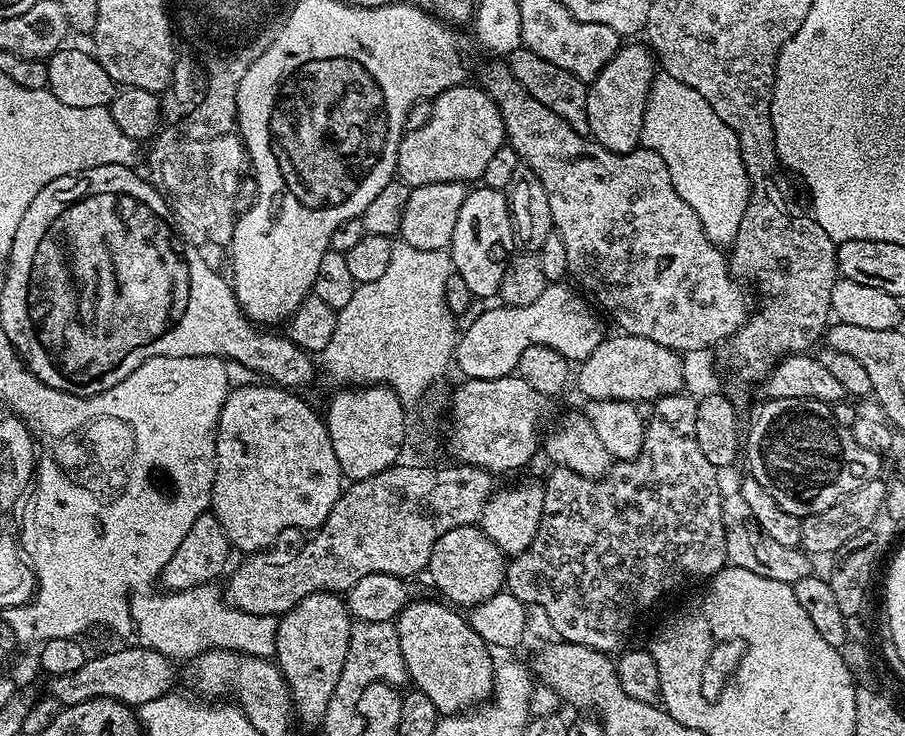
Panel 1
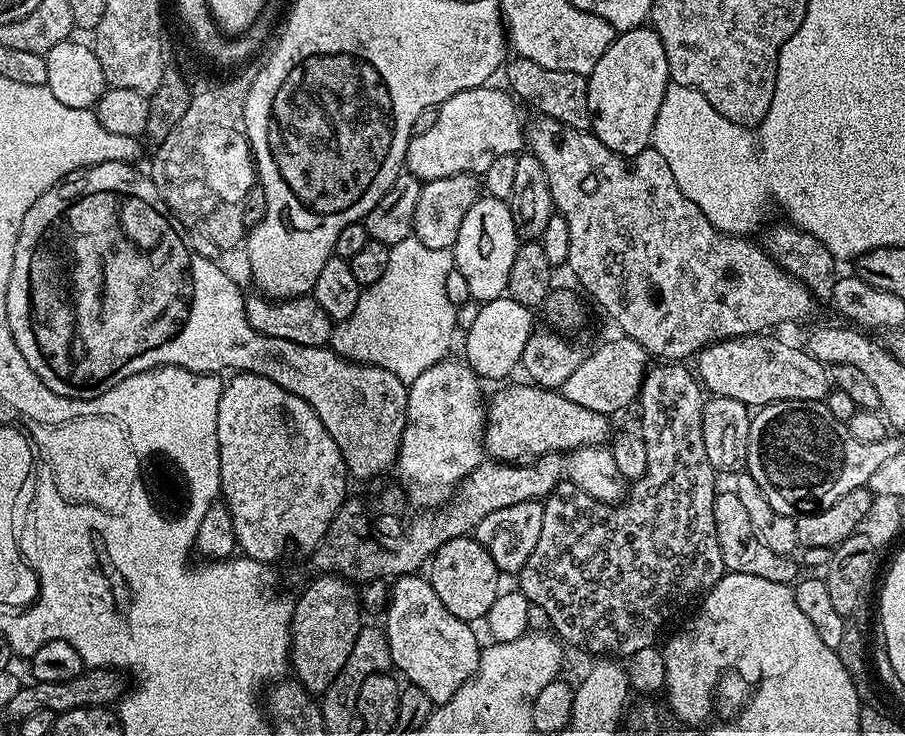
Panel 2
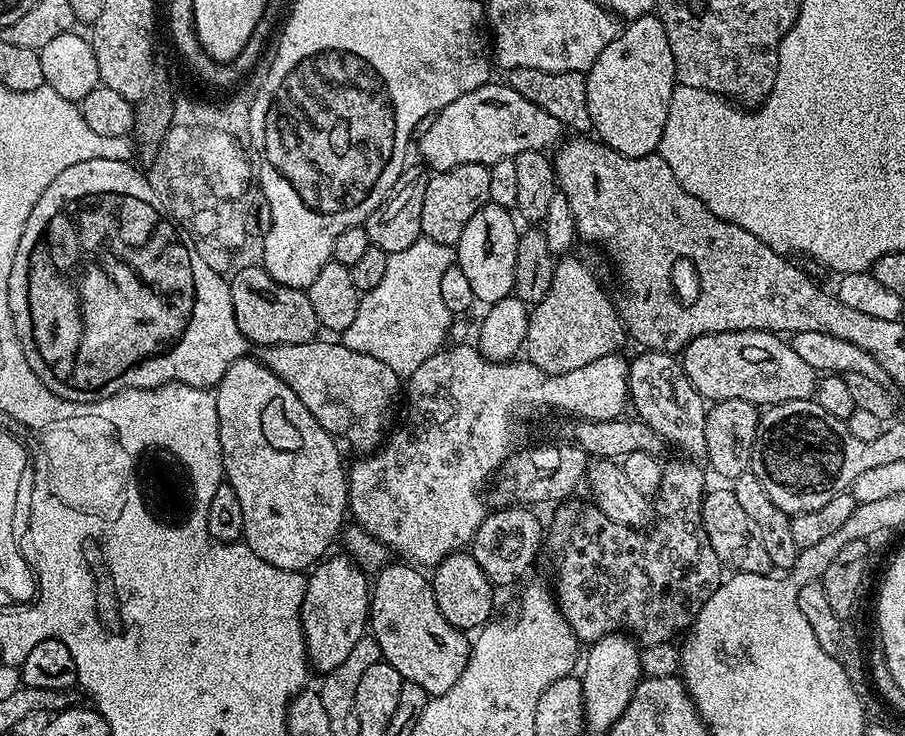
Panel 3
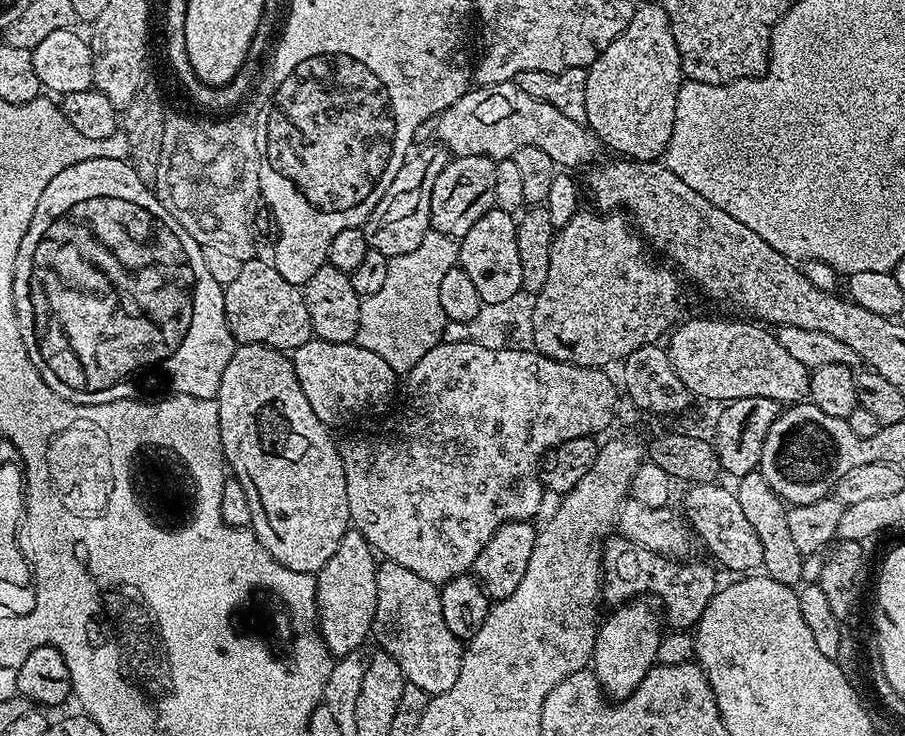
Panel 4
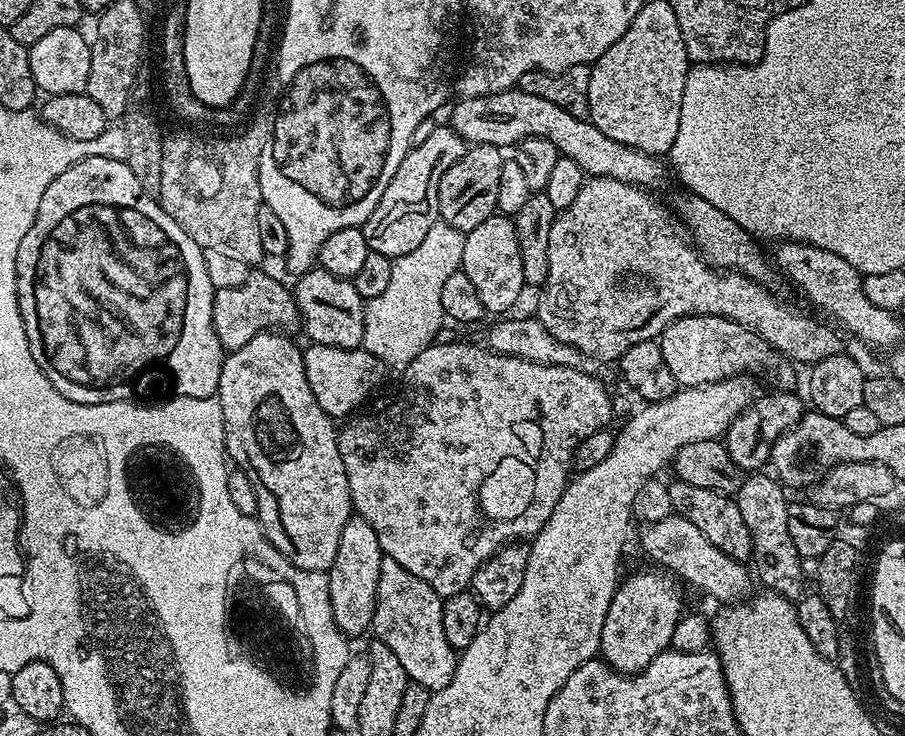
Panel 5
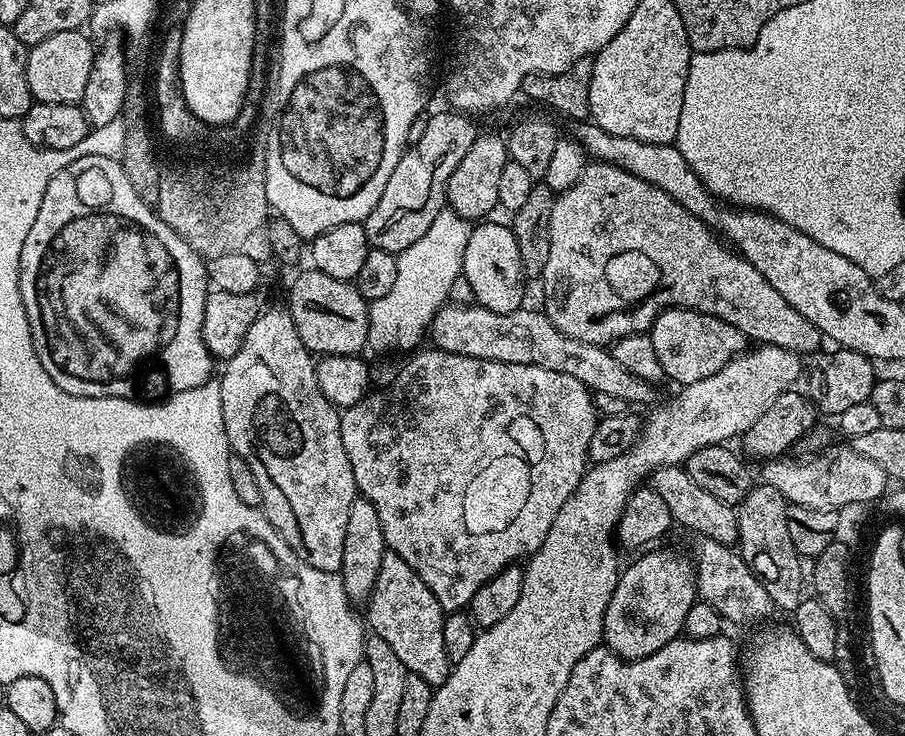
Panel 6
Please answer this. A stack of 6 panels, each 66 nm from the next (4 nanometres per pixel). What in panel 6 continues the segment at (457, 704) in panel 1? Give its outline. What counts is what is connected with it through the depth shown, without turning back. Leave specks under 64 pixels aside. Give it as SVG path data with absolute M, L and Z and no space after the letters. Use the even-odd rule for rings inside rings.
M385 551L382 558L382 570L374 582L374 590L366 601L366 624L382 642L386 642L398 654L398 662L413 676L426 678L426 682L439 686L446 682L450 671L450 661L446 646L442 642L442 626L445 611L440 607L438 598L414 574L414 570L398 554Z

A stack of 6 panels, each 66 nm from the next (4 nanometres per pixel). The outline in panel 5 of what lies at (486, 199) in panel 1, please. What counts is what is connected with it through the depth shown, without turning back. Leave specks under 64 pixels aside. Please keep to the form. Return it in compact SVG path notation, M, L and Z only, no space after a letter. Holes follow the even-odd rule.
M494 214L486 218L479 226L474 226L464 237L464 253L462 254L462 270L474 287L478 290L478 298L482 298L485 313L507 313L521 293L524 283L522 274L522 254L518 254L518 234L516 225L503 214Z

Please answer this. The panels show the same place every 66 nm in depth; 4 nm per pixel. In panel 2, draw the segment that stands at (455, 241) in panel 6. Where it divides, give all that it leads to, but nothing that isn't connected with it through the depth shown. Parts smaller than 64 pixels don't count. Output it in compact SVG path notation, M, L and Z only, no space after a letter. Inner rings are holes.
M410 235L402 242L391 245L388 253L390 262L386 262L382 278L367 285L361 291L358 306L354 306L354 314L333 327L330 347L344 360L378 366L382 370L390 370L390 374L399 380L410 382L451 353L448 351L452 348L452 335L456 332L458 308L450 302L450 298L446 298L446 274L454 270L454 252L451 248L433 250L430 246L422 246L422 242Z

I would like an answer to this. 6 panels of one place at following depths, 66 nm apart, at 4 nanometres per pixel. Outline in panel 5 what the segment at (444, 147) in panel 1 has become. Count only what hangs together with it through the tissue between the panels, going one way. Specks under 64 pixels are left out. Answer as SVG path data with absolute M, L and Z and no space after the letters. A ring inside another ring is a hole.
M519 87L478 98L465 96L457 101L456 105L451 105L450 127L469 145L493 144L495 148L504 150L507 144L515 146L527 136L537 136L554 142L560 155L578 162L580 169L589 177L609 176L649 190L662 187L668 176L670 180L669 165L661 157L622 146L622 142L606 138L606 134L602 134L602 130L598 130L591 120L574 118L574 114L566 114L562 106L554 106L554 102L546 102L546 98L538 98L535 94L526 94Z

